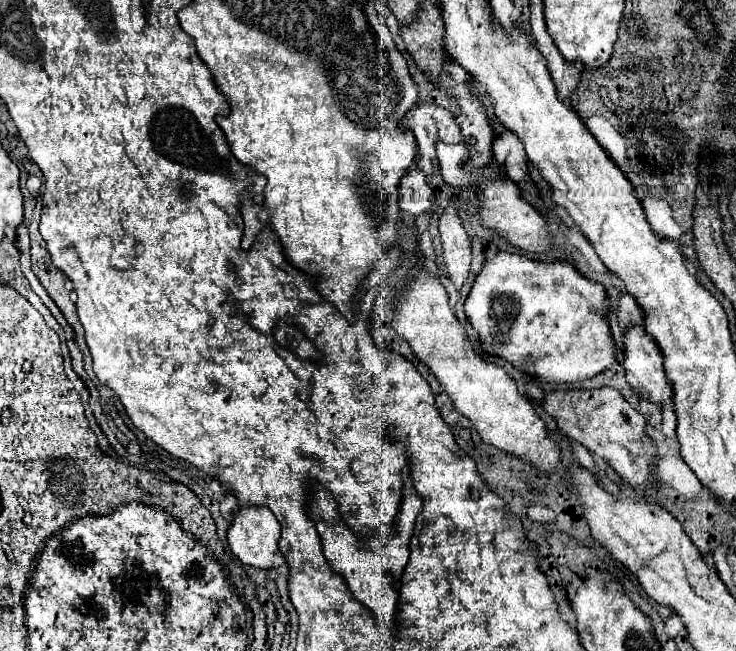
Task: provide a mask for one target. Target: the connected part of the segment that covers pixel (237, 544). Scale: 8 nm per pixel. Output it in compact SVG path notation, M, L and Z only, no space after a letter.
M241 507L235 513L233 523L227 531L229 549L233 551L233 555L237 555L241 563L257 569L275 569L285 565L285 557L277 547L277 539L279 539L279 523L277 519L273 519L273 515L269 515L267 509L261 507Z

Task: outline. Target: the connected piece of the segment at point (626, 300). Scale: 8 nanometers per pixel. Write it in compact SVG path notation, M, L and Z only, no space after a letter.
M621 291L621 299L617 303L617 317L619 317L619 325L621 327L629 327L629 325L645 325L645 313L639 307L639 303L627 295L627 291Z

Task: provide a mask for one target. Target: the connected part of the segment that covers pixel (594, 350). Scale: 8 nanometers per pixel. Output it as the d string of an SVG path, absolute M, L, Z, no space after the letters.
M499 251L475 277L473 289L465 301L465 313L471 325L477 329L483 349L489 355L499 355L521 367L527 375L539 377L543 381L577 383L603 373L617 361L617 347L607 321L607 303L607 289L601 283L589 281L585 275L581 275L569 259L543 263L525 255Z

